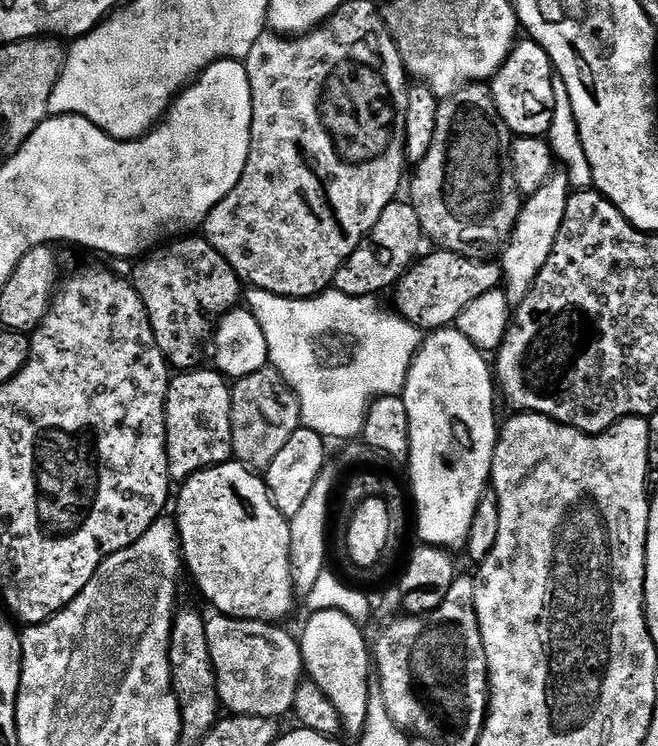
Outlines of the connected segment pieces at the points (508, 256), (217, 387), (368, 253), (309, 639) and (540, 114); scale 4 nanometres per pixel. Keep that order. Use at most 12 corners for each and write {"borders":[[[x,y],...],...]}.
{"borders":[[[556,170],[523,201],[504,248],[502,291],[530,294],[564,221]],[[197,366],[168,381],[169,477],[233,459],[232,390]],[[397,198],[338,270],[335,291],[371,297],[417,259],[422,233]],[[309,615],[307,679],[345,721],[366,718],[370,646],[352,616]],[[513,47],[490,81],[509,132],[539,137],[554,114],[551,58]]]}

